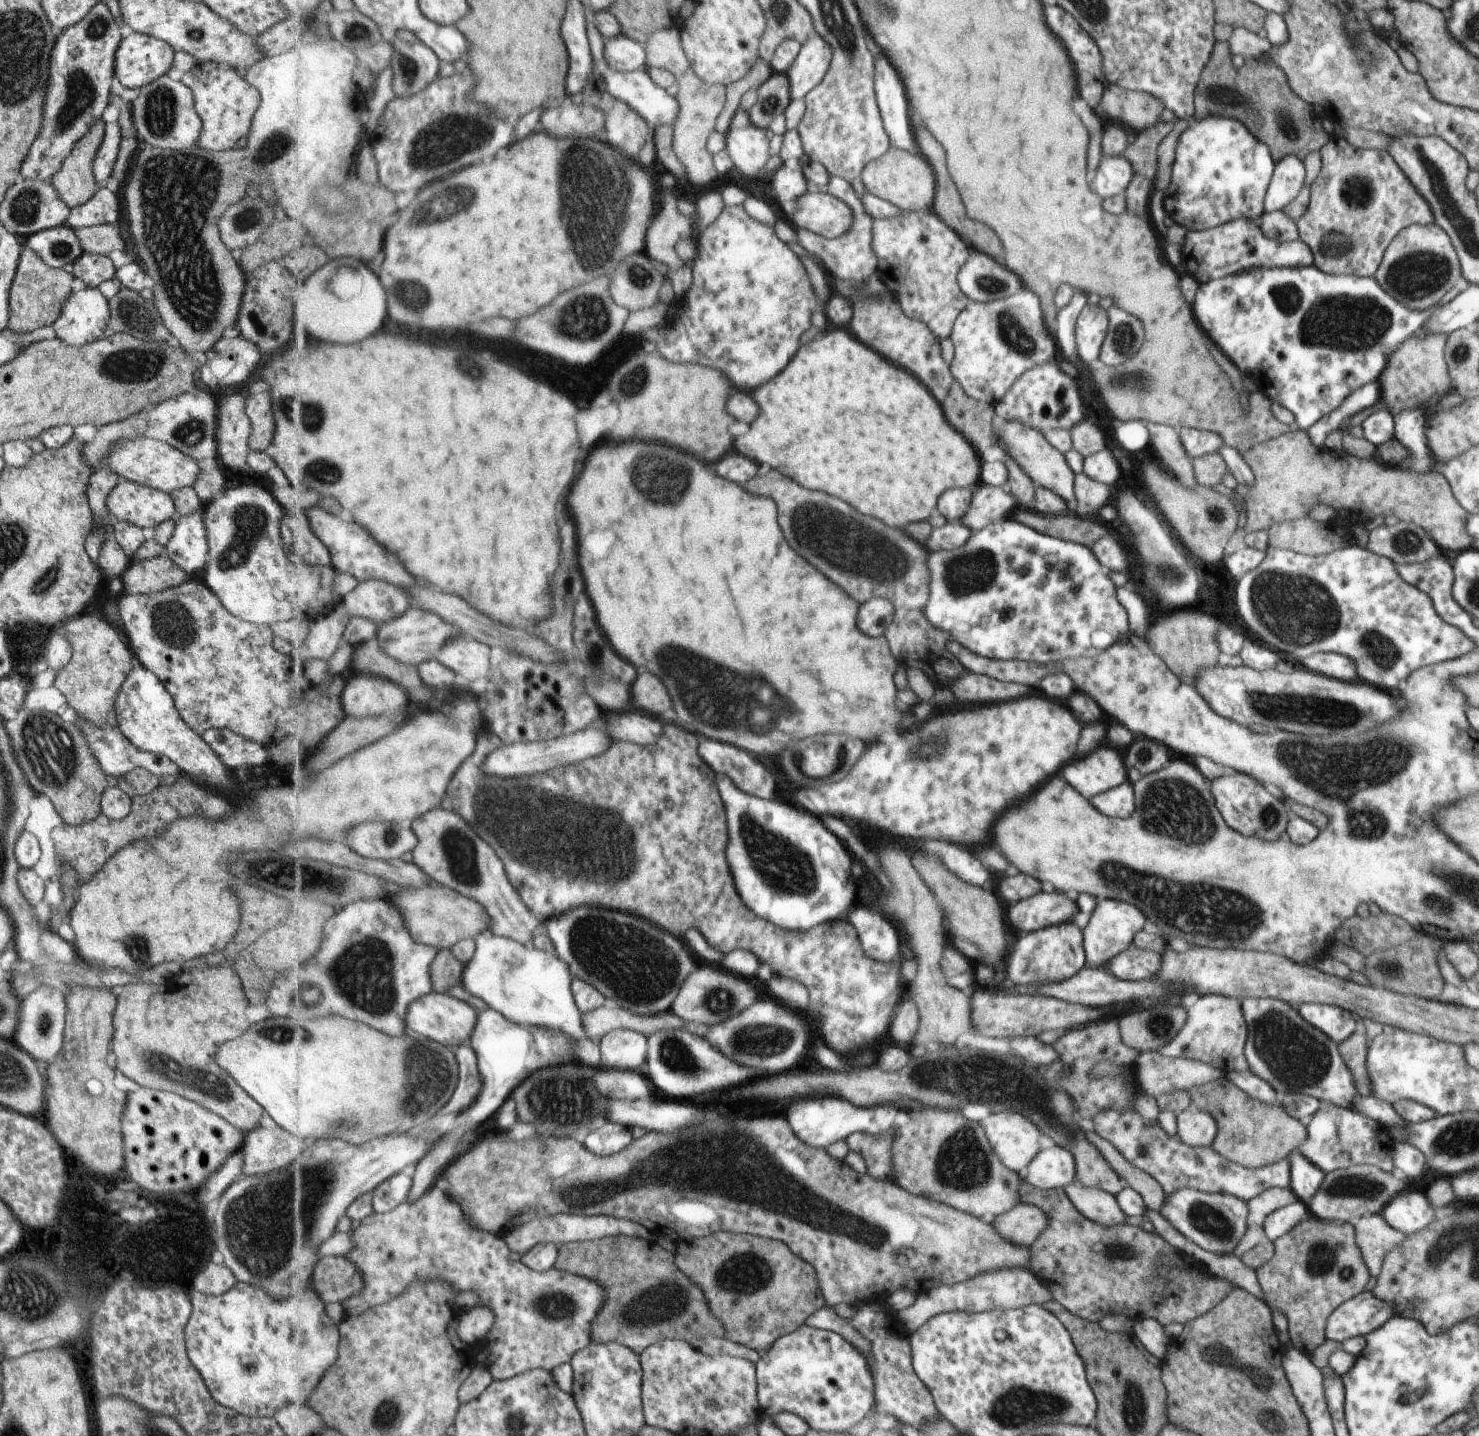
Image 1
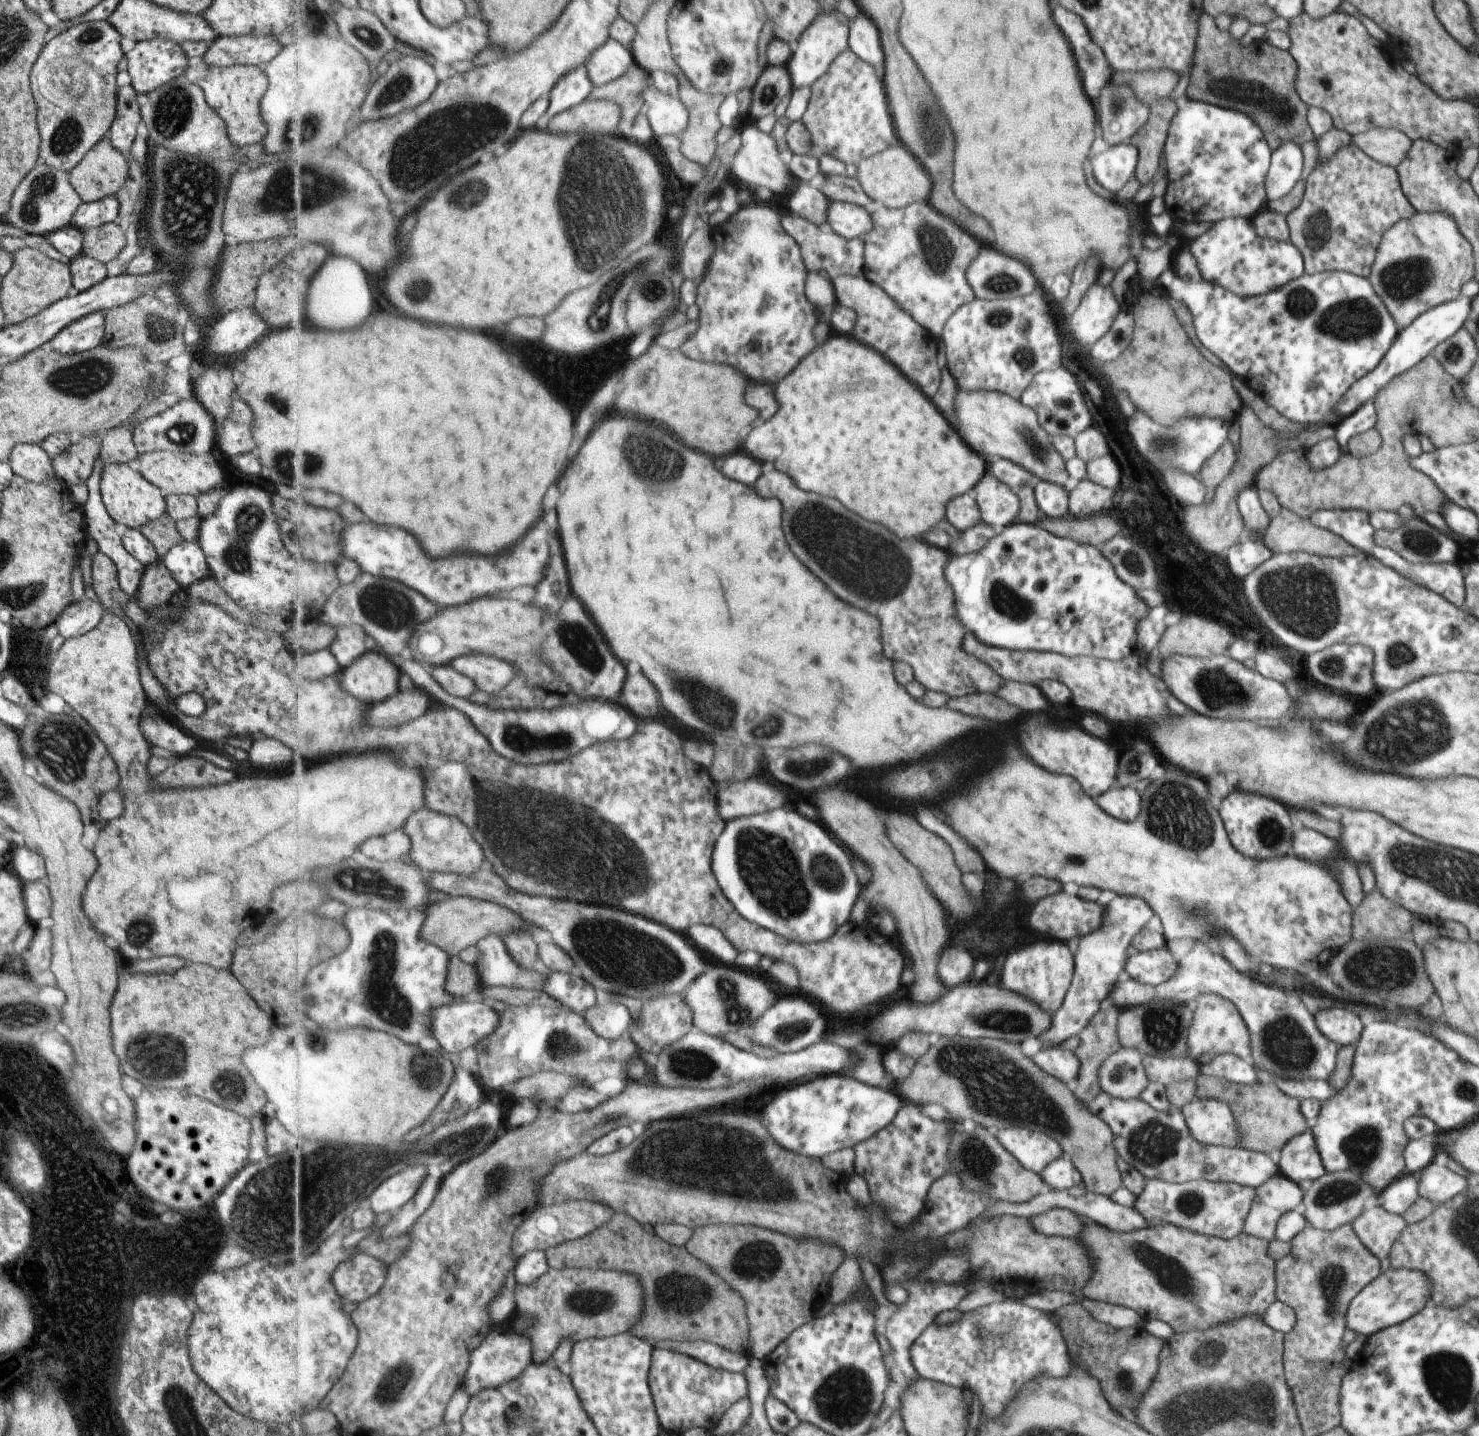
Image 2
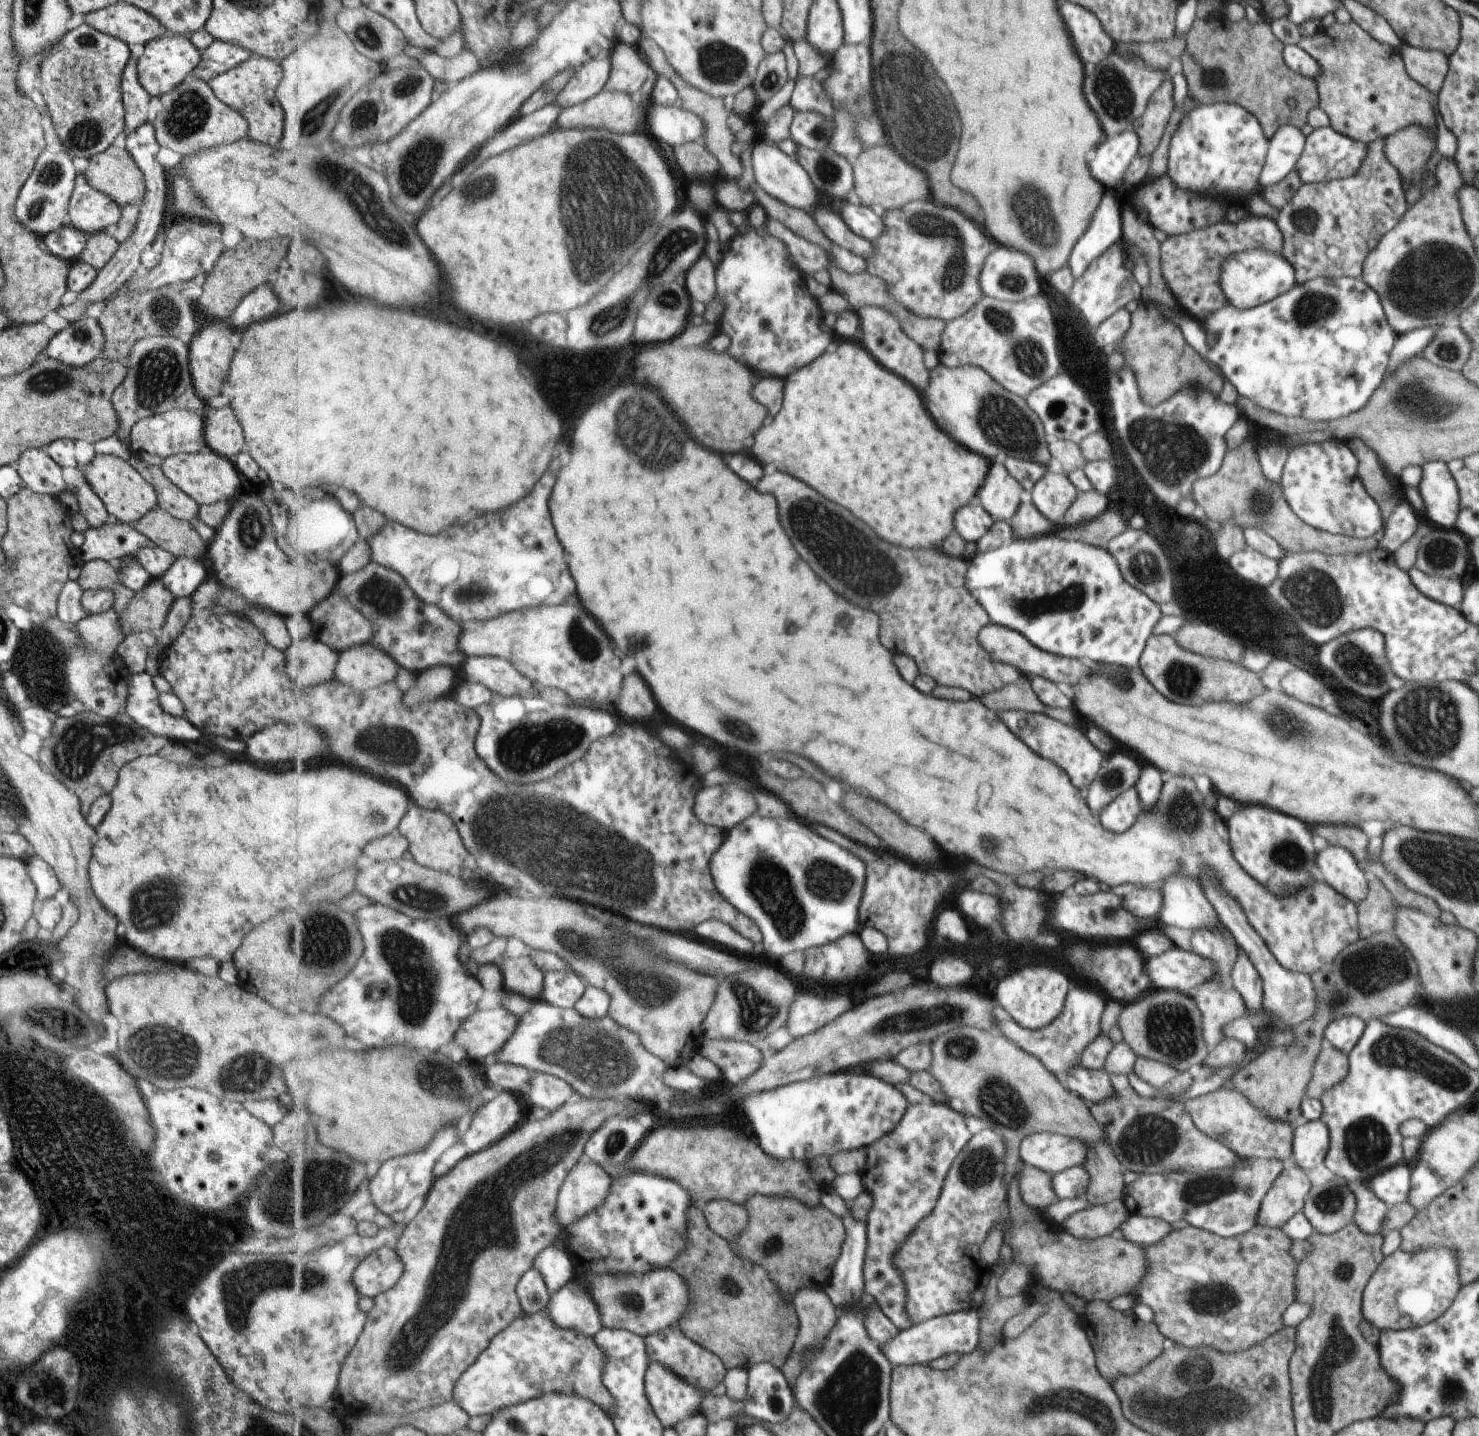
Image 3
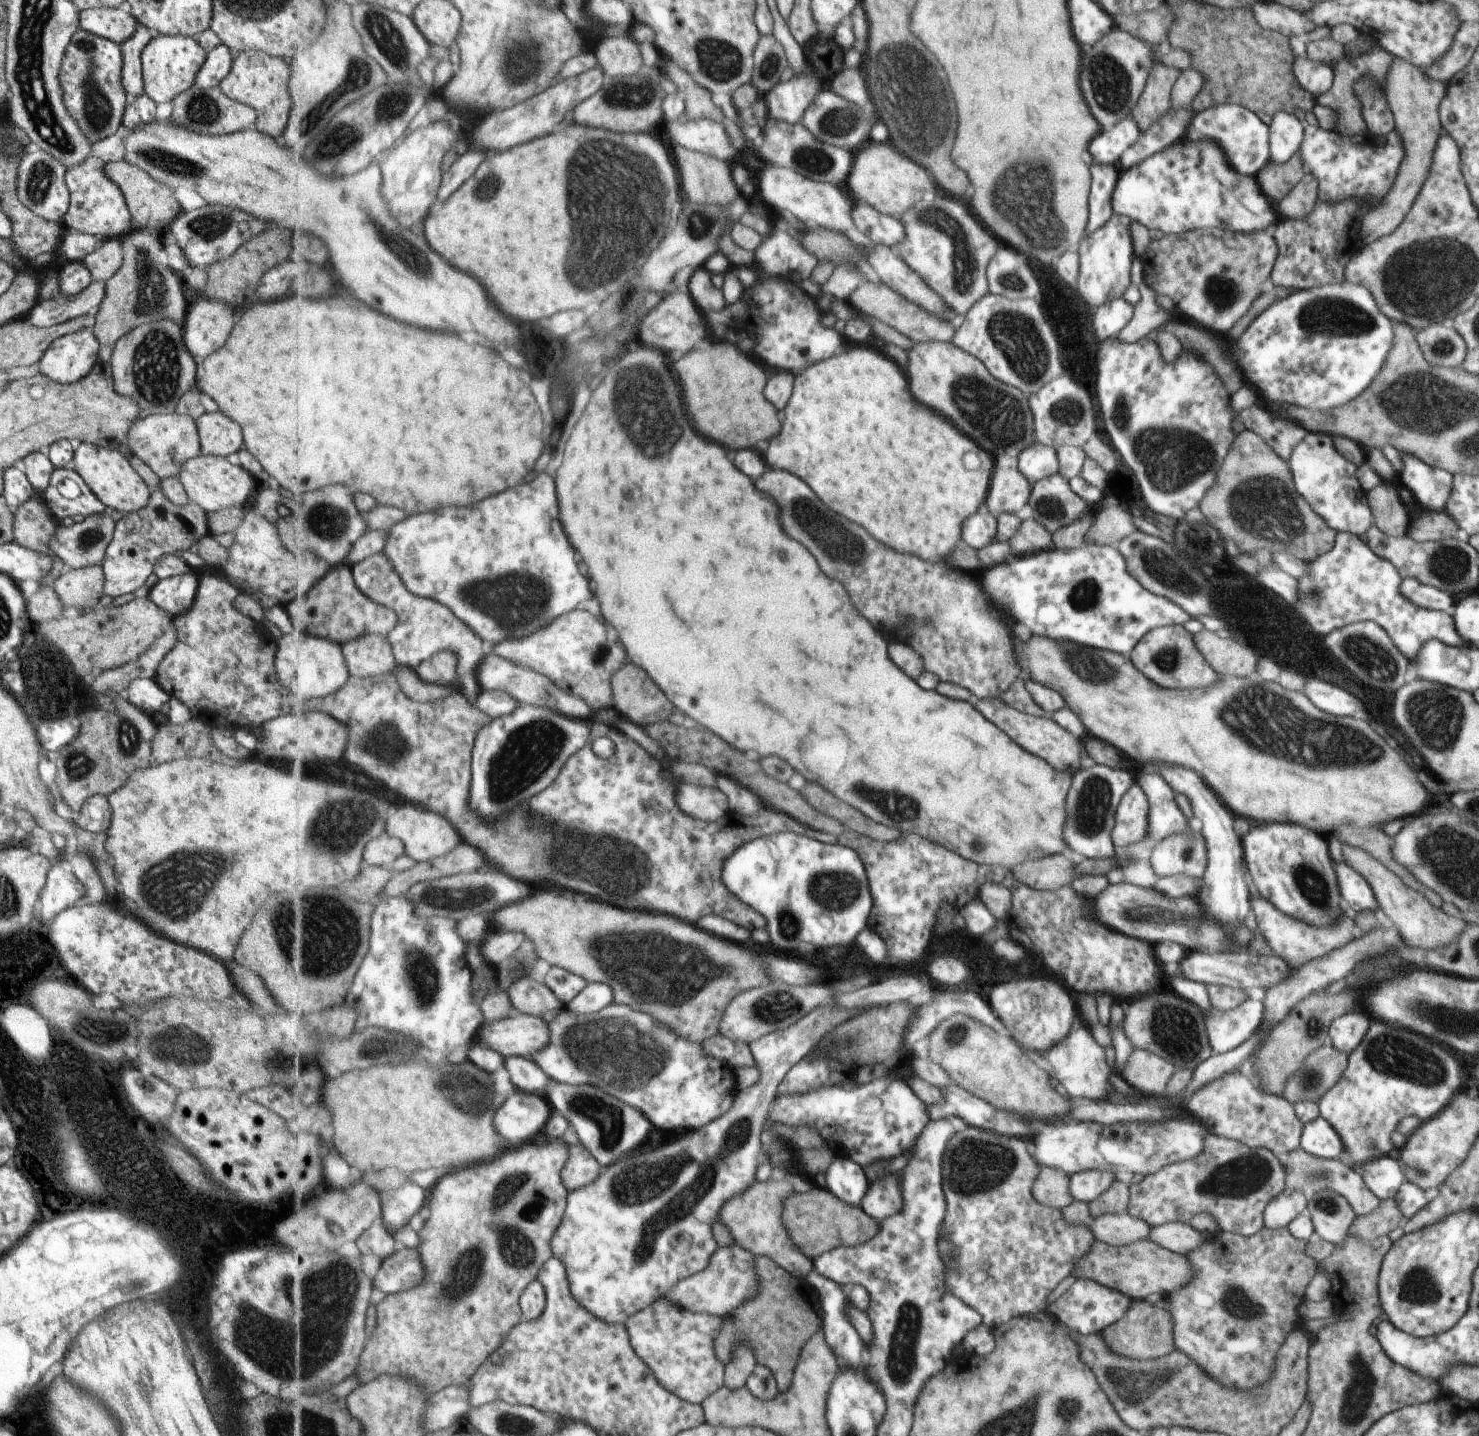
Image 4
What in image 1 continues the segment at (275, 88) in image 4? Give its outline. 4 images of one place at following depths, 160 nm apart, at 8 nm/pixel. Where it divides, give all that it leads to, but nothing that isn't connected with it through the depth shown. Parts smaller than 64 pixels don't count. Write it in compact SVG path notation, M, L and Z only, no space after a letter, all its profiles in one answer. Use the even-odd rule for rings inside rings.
M199 63L191 67L179 80L191 89L194 109L202 122L202 129L195 147L208 151L222 151L235 147L235 142L247 136L250 122L259 104L259 96L254 86L244 78L242 72L227 65Z

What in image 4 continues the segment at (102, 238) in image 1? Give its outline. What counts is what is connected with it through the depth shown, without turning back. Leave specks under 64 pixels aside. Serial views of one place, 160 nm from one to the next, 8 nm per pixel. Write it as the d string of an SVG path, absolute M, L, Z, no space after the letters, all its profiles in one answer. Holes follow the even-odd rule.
M114 239L103 240L96 251L83 257L82 263L89 271L93 283L110 279L122 263L121 245Z

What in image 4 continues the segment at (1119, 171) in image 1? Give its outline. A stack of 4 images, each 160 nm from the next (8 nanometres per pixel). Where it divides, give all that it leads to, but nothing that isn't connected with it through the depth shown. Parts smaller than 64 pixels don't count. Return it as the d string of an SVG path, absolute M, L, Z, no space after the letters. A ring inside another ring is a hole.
M1131 115L1125 116L1092 138L1088 150L1091 160L1100 165L1115 164L1119 155L1138 139L1140 133L1134 118Z

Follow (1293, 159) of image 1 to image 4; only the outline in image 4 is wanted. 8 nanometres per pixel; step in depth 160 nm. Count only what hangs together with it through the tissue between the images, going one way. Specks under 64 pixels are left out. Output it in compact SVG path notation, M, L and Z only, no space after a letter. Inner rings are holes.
M1285 111L1273 114L1270 126L1269 156L1274 163L1284 163L1299 152L1304 123L1293 113Z

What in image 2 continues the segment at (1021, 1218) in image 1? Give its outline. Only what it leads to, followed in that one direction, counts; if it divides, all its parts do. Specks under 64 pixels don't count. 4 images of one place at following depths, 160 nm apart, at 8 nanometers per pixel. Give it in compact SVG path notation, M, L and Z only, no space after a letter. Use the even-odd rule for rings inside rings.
M1054 1208L1029 1218L1030 1225L1045 1236L1075 1238L1081 1234L1085 1224L1072 1210Z

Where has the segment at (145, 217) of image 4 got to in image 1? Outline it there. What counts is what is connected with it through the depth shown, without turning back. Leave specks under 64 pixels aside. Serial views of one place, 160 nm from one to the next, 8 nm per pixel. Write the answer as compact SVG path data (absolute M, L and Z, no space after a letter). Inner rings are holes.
M100 119L78 139L68 157L49 178L69 208L87 202L100 187L96 185L92 166L103 135L104 122Z

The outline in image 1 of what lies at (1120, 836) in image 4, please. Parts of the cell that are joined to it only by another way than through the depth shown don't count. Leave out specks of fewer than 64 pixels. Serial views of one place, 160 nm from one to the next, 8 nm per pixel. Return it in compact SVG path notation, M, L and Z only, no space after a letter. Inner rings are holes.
M1127 780L1091 798L1091 802L1101 814L1118 819L1127 818L1136 808L1135 791Z

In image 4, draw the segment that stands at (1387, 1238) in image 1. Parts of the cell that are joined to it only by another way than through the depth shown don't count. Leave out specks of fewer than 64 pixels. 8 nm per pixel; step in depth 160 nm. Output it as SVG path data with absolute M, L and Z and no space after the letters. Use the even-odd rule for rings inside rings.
M1298 1146L1293 1152L1286 1154L1285 1164L1282 1168L1285 1170L1285 1174L1287 1174L1287 1178L1285 1178L1284 1182L1284 1186L1287 1189L1299 1190L1305 1184L1310 1184L1314 1187L1314 1190L1329 1189L1330 1191L1335 1191L1348 1200L1355 1215L1364 1215L1375 1210L1375 1207L1380 1201L1380 1199L1365 1186L1359 1169L1349 1166L1342 1158L1317 1158Z

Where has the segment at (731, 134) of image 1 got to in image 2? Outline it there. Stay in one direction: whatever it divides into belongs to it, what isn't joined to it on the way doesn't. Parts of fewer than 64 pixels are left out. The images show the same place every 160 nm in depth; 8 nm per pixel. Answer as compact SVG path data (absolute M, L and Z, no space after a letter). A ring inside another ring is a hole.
M748 125L741 131L741 148L735 154L735 160L731 162L731 173L742 181L748 188L754 188L765 194L783 194L789 192L796 184L796 178L791 174L789 165L783 162L779 152L778 142L769 134L765 134L761 128Z

